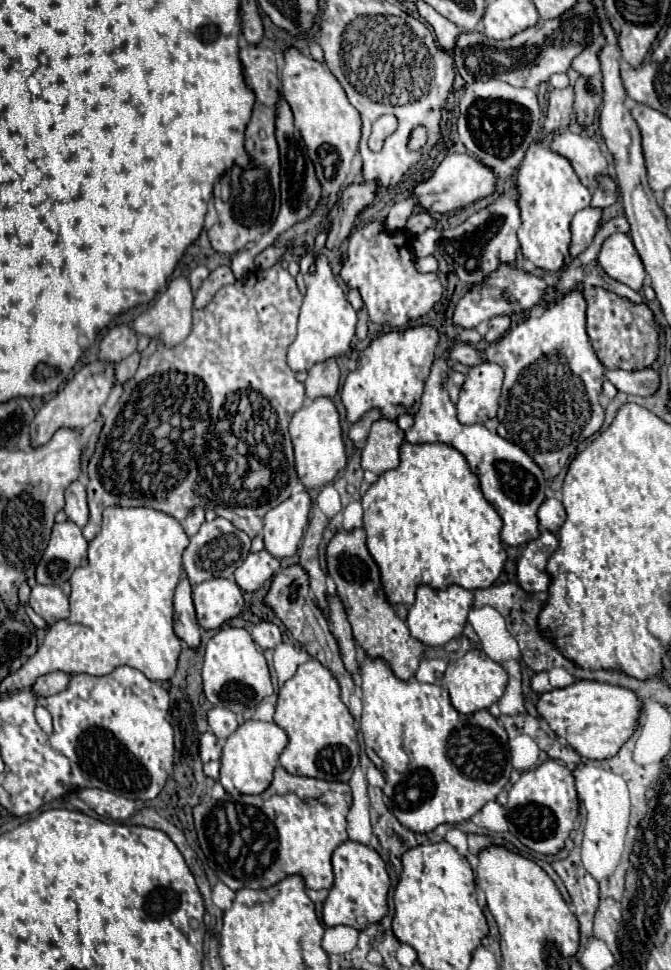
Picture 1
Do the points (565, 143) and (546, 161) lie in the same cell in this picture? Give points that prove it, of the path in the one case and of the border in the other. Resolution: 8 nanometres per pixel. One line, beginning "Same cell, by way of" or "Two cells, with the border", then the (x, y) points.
Two cells, with the border (548, 139), (550, 150), (560, 156), (564, 156), (570, 162), (580, 182), (583, 182), (592, 190)

